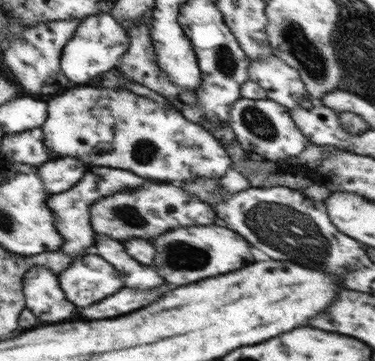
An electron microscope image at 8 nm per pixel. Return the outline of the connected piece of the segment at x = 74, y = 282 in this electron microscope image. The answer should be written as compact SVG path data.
M86 255L75 259L60 275L60 287L66 299L78 307L88 307L124 287L120 273L100 255Z

